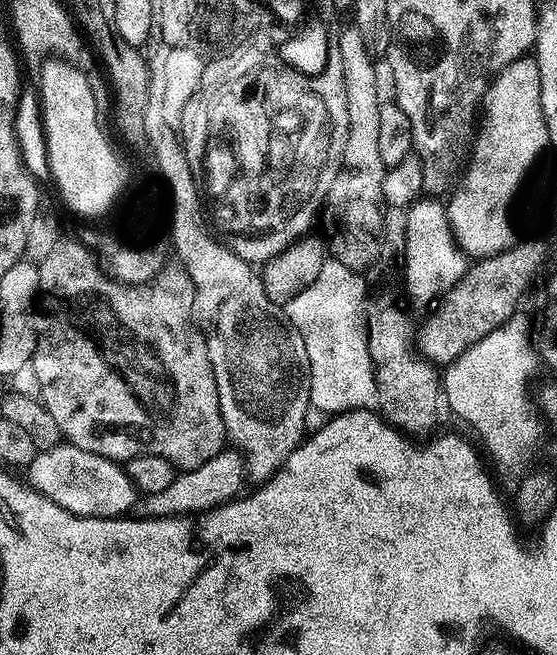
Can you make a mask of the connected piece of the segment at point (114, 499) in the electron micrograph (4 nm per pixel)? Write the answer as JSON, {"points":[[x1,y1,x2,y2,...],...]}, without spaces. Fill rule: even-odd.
{"points":[[67,442,56,444,45,452,37,451,34,462,27,466,26,475,33,491,74,516,120,518,131,513,128,511,138,504,136,488,117,461]]}

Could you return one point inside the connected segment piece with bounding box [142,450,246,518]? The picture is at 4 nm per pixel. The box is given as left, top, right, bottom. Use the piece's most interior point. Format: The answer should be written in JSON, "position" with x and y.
{"position":[217,482]}

